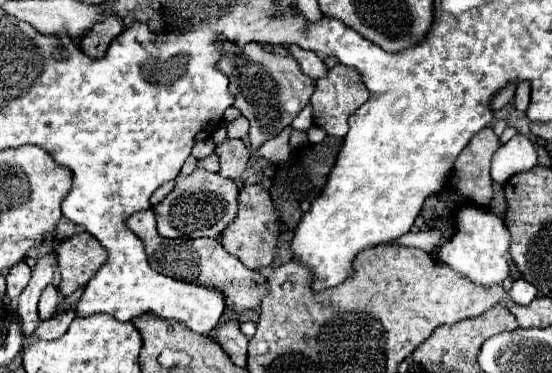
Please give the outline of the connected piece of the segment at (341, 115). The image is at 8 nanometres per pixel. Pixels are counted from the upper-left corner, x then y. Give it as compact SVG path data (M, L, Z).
M336 64L334 68L328 70L328 74L324 78L320 78L316 82L316 90L314 90L312 98L310 98L314 124L322 126L328 136L344 138L346 132L348 132L348 116L354 114L368 100L368 96L370 96L370 92L362 84L362 76L354 68Z

